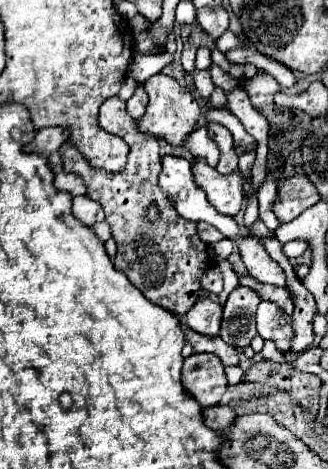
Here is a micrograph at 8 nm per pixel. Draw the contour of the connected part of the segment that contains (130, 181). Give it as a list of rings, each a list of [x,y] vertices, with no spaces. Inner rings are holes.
[[[110,97],[100,107],[100,123],[102,129],[120,135],[128,143],[130,155],[126,169],[110,177],[108,173],[98,173],[96,169],[90,169],[90,165],[86,165],[82,157],[78,157],[72,163],[72,171],[80,175],[84,185],[88,187],[86,197],[98,201],[106,213],[106,223],[110,225],[112,237],[118,245],[114,267],[126,273],[130,283],[134,283],[142,291],[142,295],[154,305],[174,315],[184,315],[206,293],[200,277],[212,265],[210,247],[198,237],[198,223],[180,217],[176,209],[172,209],[170,201],[162,195],[158,187],[158,173],[162,169],[158,141],[138,129],[134,119],[126,113],[126,103],[118,97]],[[150,203],[156,203],[160,209],[160,219],[156,223],[146,221],[146,207]]]

